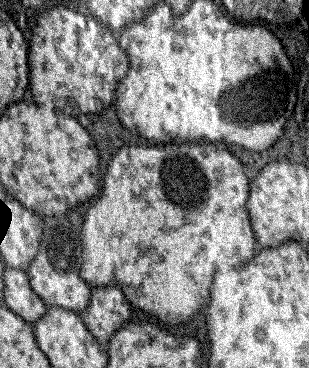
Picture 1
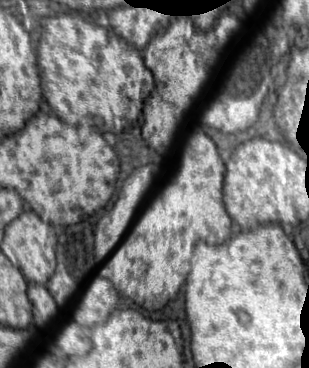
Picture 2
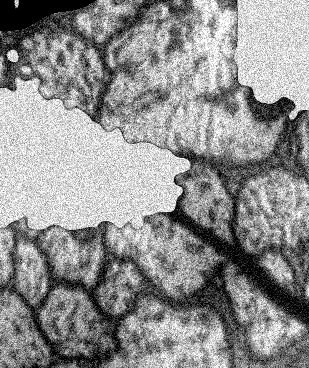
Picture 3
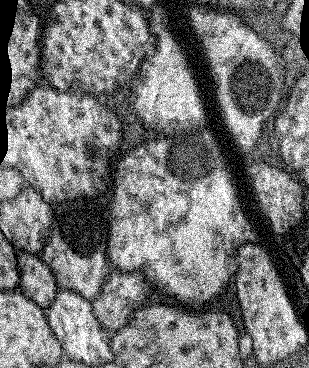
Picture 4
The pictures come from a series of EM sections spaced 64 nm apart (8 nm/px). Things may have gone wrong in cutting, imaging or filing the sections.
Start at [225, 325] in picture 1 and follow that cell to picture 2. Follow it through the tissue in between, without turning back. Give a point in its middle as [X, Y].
[260, 276]

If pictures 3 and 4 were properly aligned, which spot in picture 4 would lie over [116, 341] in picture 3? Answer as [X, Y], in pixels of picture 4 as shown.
[112, 354]

